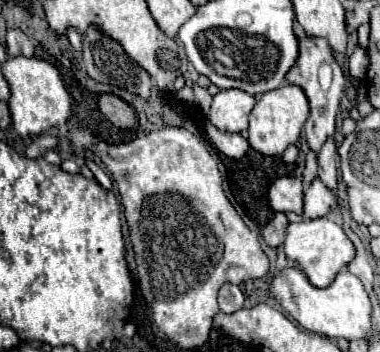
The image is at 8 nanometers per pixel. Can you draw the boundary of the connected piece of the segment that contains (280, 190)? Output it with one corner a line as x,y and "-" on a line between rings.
277,178
269,188
269,204
275,212
303,212
303,184
299,178

